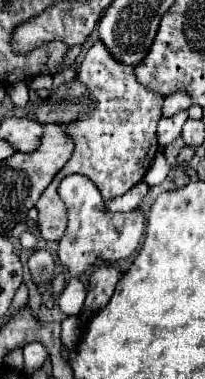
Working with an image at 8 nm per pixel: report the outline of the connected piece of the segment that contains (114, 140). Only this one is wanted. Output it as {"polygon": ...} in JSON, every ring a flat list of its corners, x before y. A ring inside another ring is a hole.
{"polygon":[[96,41,86,53,80,65,80,71,76,73,76,79,80,79,88,87,90,95,96,101,96,109,90,111,86,119,80,119,68,125,58,125,62,131,66,131,74,139,76,149,70,161,60,169,60,173,52,179,52,183,46,187,46,191,36,203,38,229,42,239,46,241,58,241,68,225,66,205,58,197,58,185,64,177,76,175,76,173,88,177,92,183,96,183,98,191,108,201,124,195,128,189,140,183,154,155,158,153,156,125,162,117,164,97,140,85,132,67,114,61,114,57,106,53,106,47,100,41]]}

